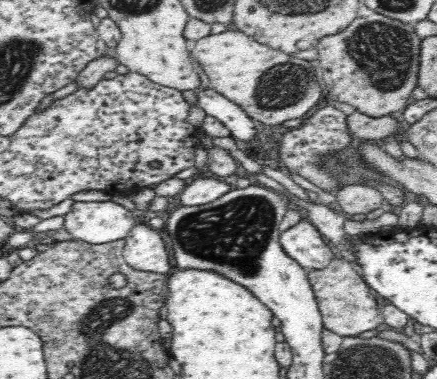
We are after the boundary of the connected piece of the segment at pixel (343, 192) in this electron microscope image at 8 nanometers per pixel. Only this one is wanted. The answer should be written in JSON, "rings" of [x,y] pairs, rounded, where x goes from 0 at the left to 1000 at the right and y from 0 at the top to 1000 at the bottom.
{"rings":[[[805,485],[771,499],[767,512],[780,554],[794,565],[840,565],[867,546],[883,546],[879,517],[849,488]]]}

